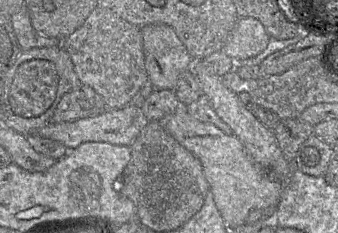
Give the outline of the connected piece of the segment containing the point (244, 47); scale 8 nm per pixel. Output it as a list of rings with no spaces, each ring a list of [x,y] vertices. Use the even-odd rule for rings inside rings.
[[[238,18],[222,50],[234,61],[245,60],[263,52],[269,39],[269,34],[259,20]]]

